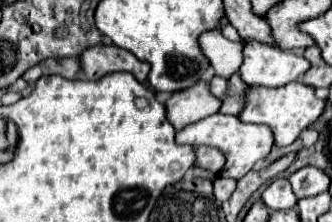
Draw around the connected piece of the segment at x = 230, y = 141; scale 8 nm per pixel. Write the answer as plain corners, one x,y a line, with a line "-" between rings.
215,113
211,117
205,117
197,123
187,125
185,129
181,129
177,133
177,143
191,143
195,147
211,145
211,147
221,149
223,155
227,157
227,177
241,179
243,175
247,175
253,169
253,165
257,161
265,159
271,153
275,139
273,139
273,131
267,125
249,125
249,123
243,123
235,115

